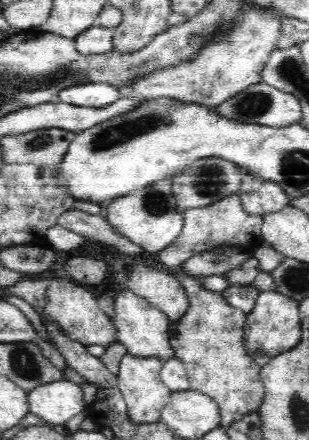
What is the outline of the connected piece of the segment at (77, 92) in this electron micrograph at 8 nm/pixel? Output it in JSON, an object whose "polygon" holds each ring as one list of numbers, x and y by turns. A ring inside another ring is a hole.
{"polygon":[[107,83,77,84,59,92,58,100,75,107,90,107,96,110,110,107,120,100,117,87]]}

